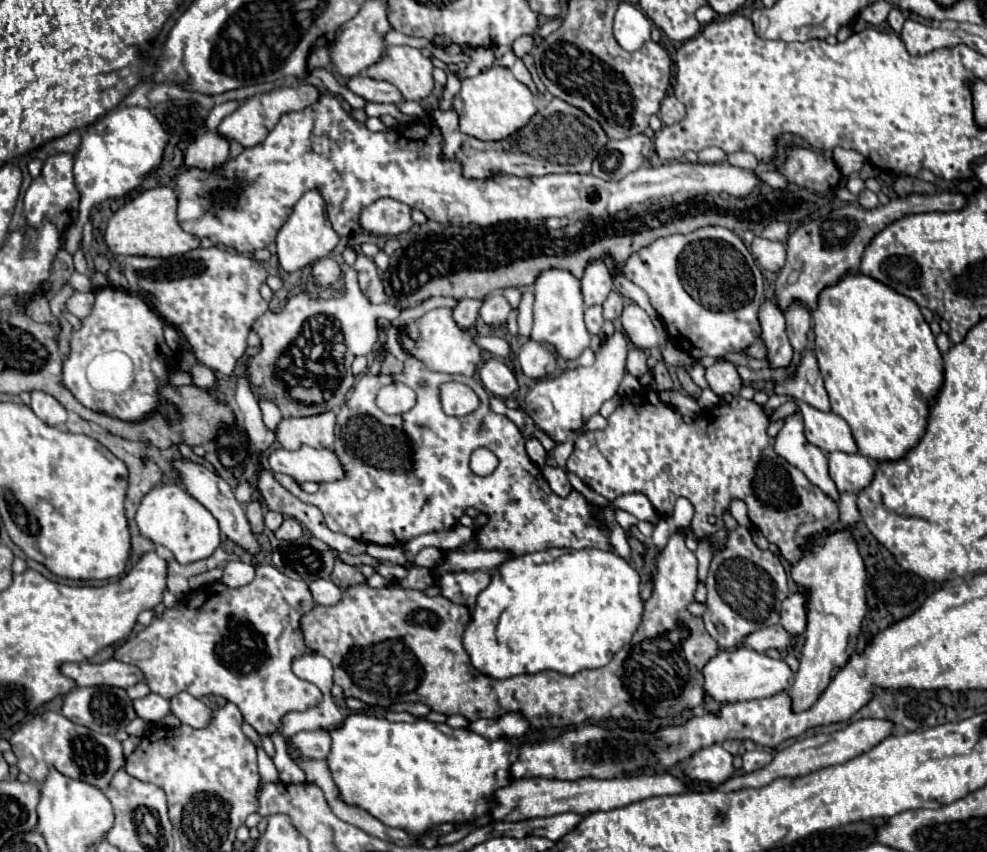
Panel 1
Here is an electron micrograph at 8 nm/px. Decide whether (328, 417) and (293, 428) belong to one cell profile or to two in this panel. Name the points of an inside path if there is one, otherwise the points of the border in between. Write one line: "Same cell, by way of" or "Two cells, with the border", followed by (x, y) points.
Same cell, by way of (311, 421)

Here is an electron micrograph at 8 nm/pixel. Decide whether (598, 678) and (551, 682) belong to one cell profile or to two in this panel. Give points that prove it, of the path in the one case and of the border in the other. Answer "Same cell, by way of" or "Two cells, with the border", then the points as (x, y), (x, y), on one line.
Same cell, by way of (579, 688)

